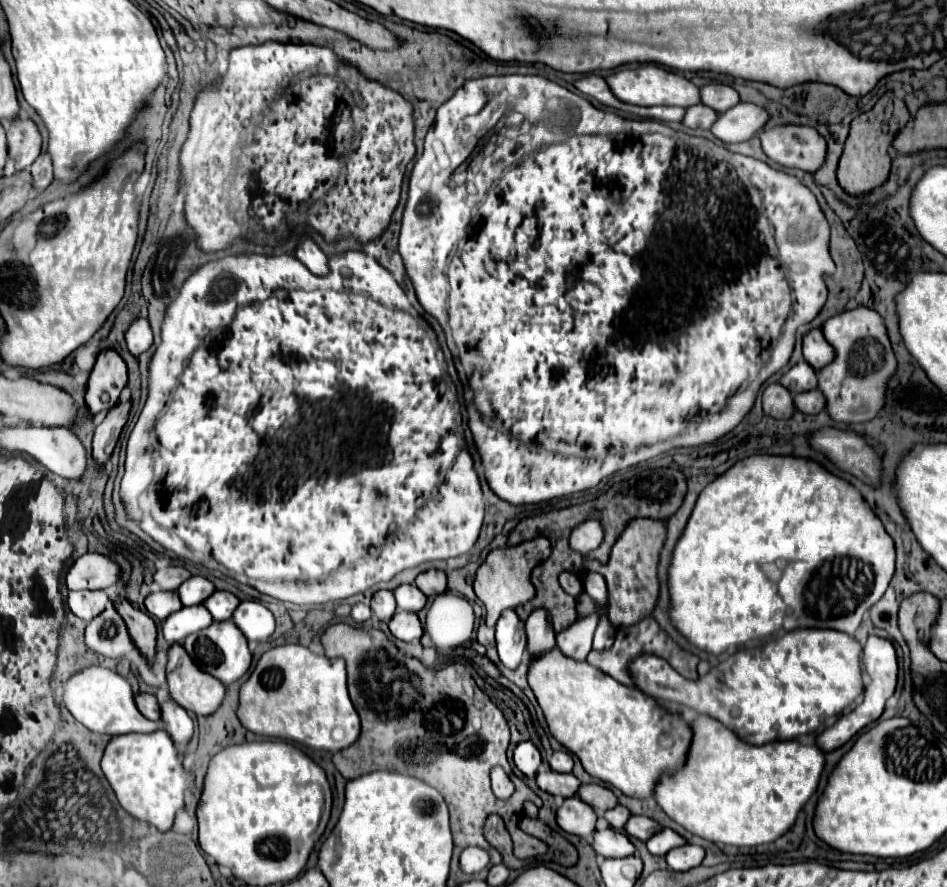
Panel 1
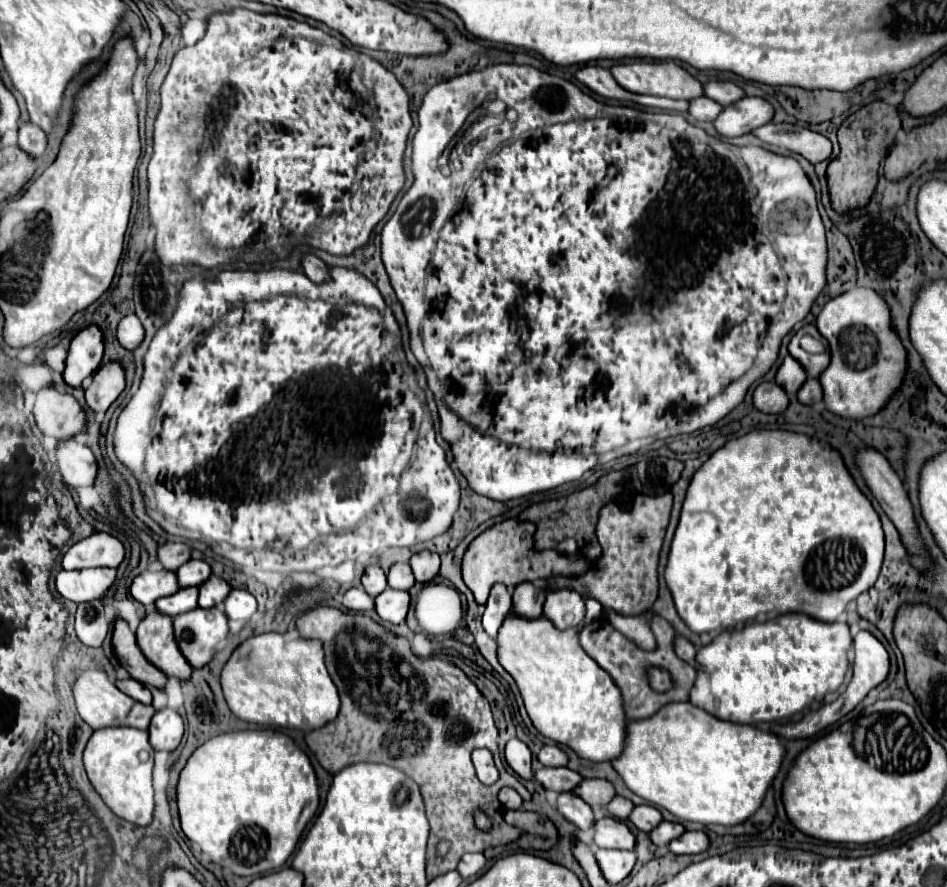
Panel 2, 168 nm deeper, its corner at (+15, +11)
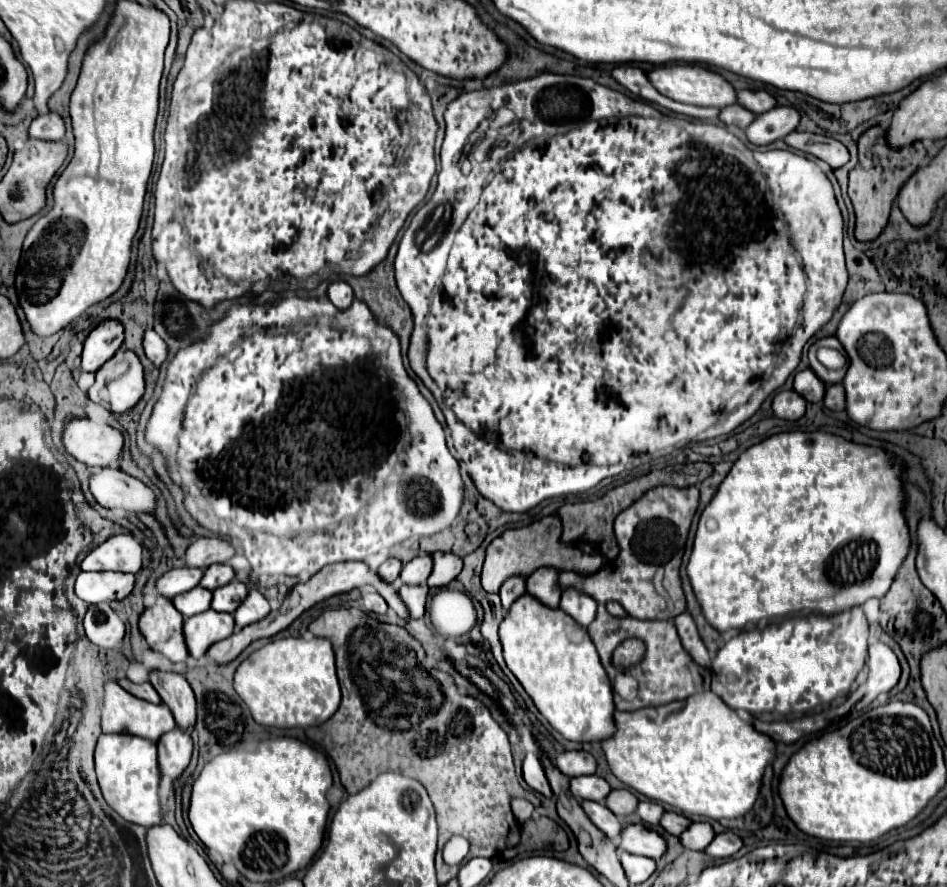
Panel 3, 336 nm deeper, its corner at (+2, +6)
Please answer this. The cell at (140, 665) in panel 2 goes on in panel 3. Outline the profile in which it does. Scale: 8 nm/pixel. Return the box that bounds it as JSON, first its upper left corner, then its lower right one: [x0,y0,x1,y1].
[150,671,196,729]

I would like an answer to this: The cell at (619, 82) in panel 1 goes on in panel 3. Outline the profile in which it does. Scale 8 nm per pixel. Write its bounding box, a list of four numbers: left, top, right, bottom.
[648,65,736,107]

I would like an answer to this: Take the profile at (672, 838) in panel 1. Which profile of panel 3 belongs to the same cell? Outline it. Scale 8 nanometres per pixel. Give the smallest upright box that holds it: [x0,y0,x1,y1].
[682,823,714,851]

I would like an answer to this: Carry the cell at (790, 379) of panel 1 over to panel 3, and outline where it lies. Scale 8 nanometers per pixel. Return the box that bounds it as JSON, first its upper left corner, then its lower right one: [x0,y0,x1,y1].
[794,369,826,403]

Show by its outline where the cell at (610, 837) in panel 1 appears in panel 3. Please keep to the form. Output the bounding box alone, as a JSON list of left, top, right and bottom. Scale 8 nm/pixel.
[622,825,666,859]

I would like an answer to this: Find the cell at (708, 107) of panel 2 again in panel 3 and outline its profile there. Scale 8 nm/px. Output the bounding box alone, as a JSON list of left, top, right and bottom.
[720,105,754,129]

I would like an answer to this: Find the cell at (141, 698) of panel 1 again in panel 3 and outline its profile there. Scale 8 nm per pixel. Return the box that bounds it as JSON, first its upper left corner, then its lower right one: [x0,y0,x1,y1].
[118,679,160,703]

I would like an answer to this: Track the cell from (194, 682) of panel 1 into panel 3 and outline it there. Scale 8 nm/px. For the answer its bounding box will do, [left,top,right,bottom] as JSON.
[138,597,188,663]

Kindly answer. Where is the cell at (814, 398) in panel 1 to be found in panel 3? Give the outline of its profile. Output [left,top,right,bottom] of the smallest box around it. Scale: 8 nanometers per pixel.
[824,383,846,411]

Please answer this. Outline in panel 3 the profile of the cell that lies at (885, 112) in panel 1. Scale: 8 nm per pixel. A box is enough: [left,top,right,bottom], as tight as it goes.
[848,127,926,243]

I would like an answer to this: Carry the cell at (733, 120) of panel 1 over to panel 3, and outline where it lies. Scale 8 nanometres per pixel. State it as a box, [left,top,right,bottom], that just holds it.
[746,107,800,145]

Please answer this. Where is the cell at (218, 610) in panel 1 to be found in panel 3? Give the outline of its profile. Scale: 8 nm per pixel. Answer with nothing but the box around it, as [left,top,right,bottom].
[212,581,248,613]

